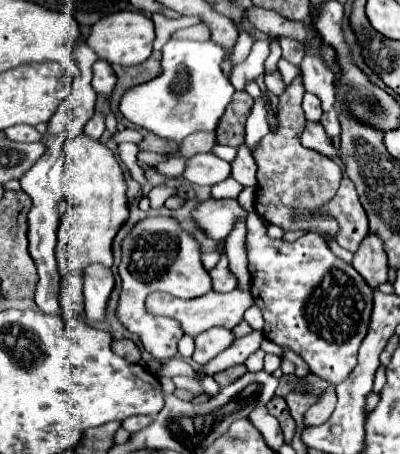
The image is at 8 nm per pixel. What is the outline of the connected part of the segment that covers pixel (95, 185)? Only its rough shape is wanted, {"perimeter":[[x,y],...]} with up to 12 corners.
{"perimeter":[[84,132],[64,142],[58,228],[60,316],[86,320],[84,268],[112,268],[128,220],[114,152]]}

